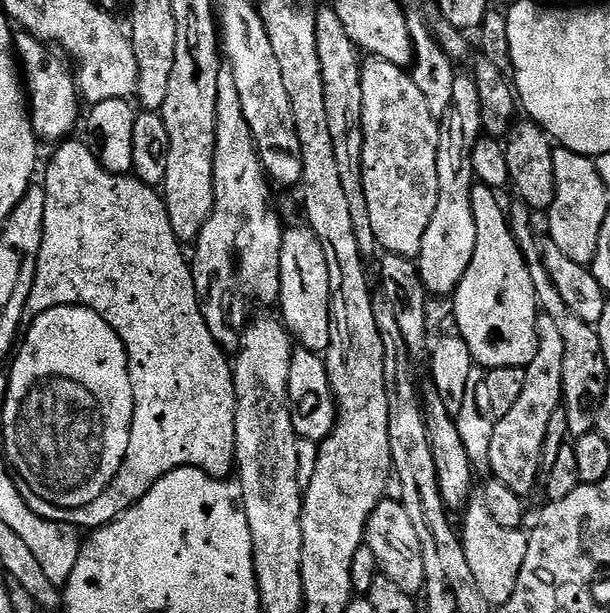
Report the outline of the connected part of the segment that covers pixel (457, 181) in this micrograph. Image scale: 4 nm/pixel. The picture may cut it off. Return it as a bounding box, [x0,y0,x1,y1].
[415,76,482,295]

